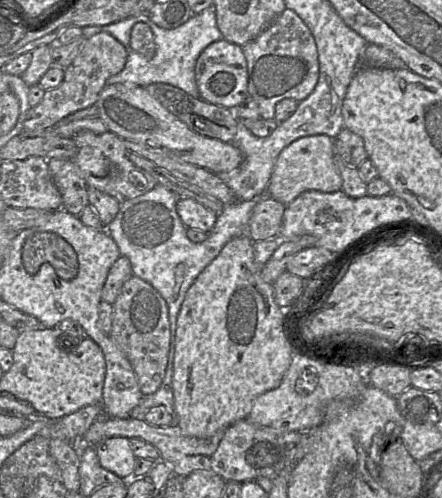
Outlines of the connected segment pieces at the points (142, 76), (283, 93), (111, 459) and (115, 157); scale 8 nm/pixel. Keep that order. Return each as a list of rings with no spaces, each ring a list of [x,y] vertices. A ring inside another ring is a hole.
[[[212,4],[201,13],[193,14],[184,24],[165,29],[156,25],[147,13],[141,13],[127,17],[120,21],[101,25],[86,26],[82,28],[83,36],[89,39],[91,36],[106,32],[116,38],[126,49],[127,59],[122,71],[111,76],[106,85],[118,83],[131,83],[140,87],[146,87],[152,83],[165,83],[177,87],[194,98],[199,98],[199,91],[195,79],[195,64],[201,52],[211,43],[223,39],[223,35],[217,26],[216,8]],[[145,23],[151,29],[156,46],[156,55],[149,60],[142,54],[134,51],[130,45],[131,31],[135,24]]]
[[[286,8],[255,39],[242,46],[242,51],[247,61],[248,95],[257,102],[261,119],[274,119],[275,106],[282,99],[304,100],[318,82],[319,62],[315,39],[293,10]]]
[[[115,436],[94,445],[100,465],[123,480],[134,474],[135,459],[129,439]]]
[[[84,130],[73,137],[78,148],[73,162],[79,168],[88,187],[115,198],[120,204],[141,196],[158,185],[157,180],[146,171],[136,167],[128,158],[124,140],[111,131],[95,134]]]

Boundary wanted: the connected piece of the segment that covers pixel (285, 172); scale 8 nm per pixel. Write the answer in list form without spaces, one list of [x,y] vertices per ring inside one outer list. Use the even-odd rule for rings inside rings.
[[[313,135],[301,137],[286,146],[278,155],[267,184],[269,196],[288,205],[305,191],[332,193],[341,190],[342,179],[333,163],[333,140],[326,135]]]

